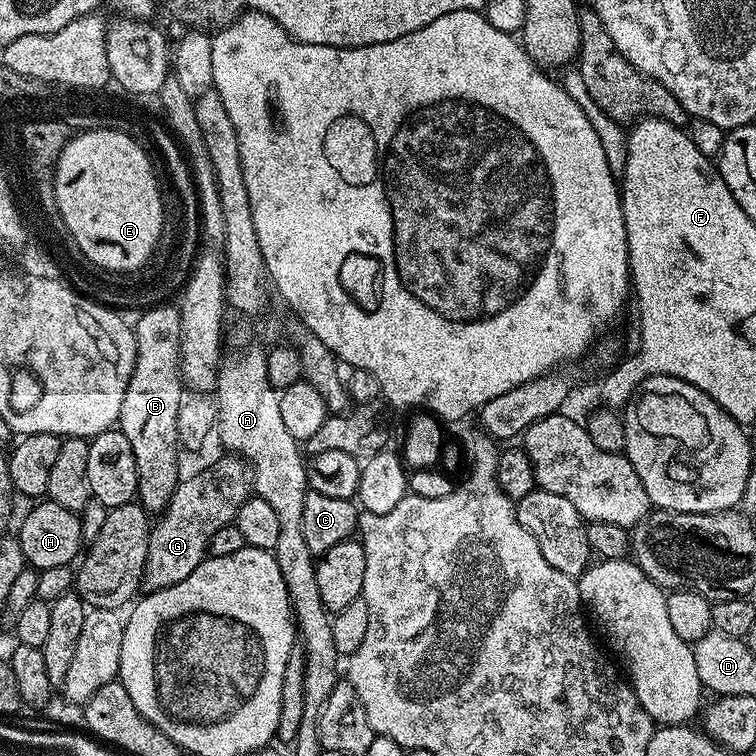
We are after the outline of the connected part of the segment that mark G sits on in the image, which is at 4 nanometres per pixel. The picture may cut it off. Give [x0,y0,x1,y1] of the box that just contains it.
[142,454,250,593]

